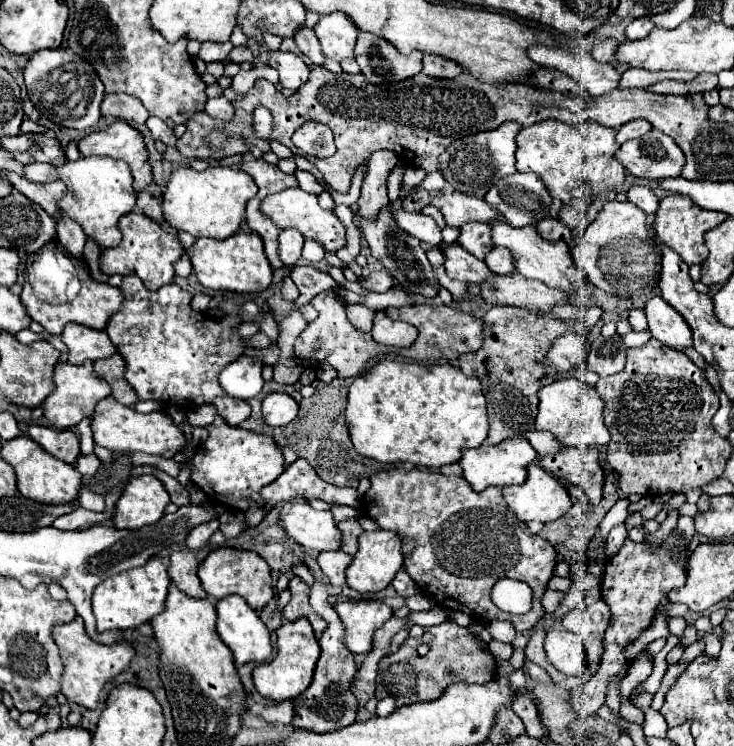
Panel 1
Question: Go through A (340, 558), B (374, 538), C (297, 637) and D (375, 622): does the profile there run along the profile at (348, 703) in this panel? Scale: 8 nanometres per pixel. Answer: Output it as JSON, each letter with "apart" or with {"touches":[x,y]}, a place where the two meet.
{"A":{"touches":[320,568]},"B":"apart","C":{"touches":[314,667]},"D":{"touches":[343,629]}}

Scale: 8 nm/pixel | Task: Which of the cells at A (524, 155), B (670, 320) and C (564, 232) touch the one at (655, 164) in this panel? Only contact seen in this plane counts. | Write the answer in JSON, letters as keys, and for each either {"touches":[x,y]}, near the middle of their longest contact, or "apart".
{"A":{"touches":[618,159]},"B":"apart","C":"apart"}

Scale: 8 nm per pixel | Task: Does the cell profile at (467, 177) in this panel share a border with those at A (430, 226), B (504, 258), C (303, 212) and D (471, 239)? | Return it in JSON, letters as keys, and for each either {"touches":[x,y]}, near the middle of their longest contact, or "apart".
{"A":"apart","B":"apart","C":"apart","D":"apart"}

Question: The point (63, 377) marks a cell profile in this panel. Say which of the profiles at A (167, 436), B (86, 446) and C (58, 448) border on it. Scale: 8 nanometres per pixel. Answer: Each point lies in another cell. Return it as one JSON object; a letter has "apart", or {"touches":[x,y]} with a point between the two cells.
{"A":{"touches":[97,403]},"B":{"touches":[82,419]},"C":{"touches":[62,429]}}

